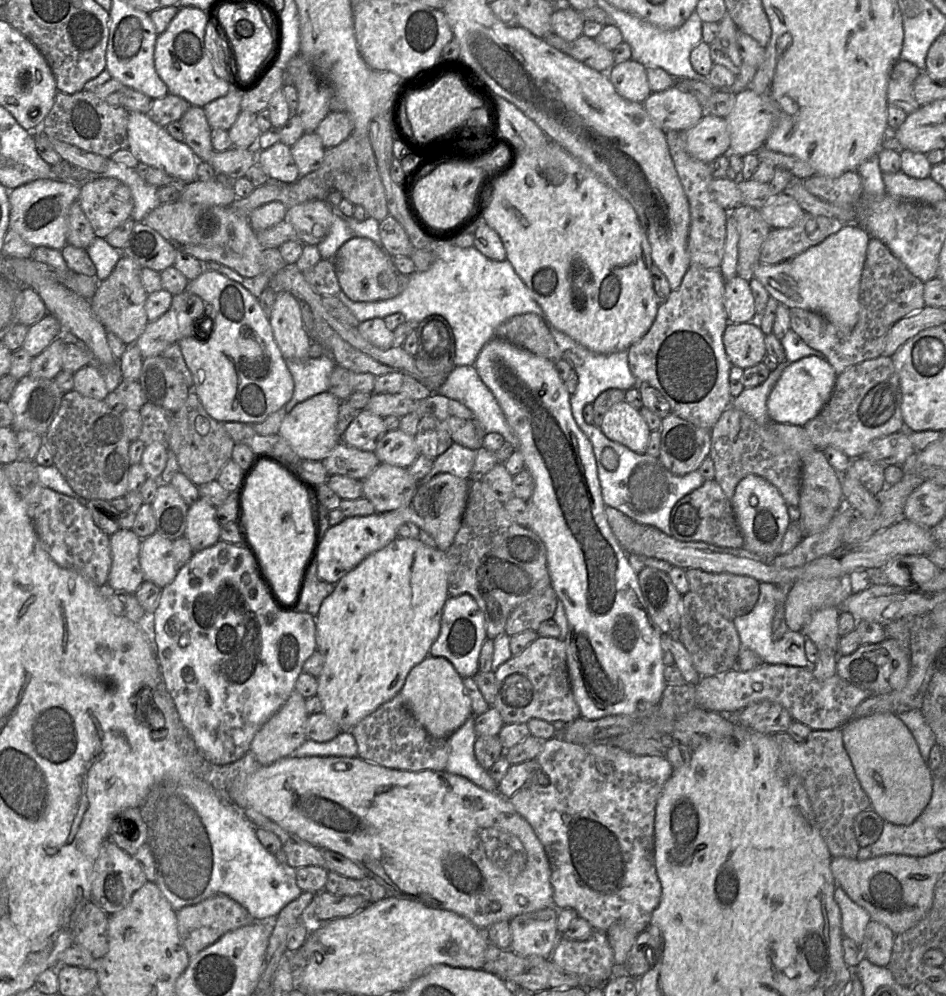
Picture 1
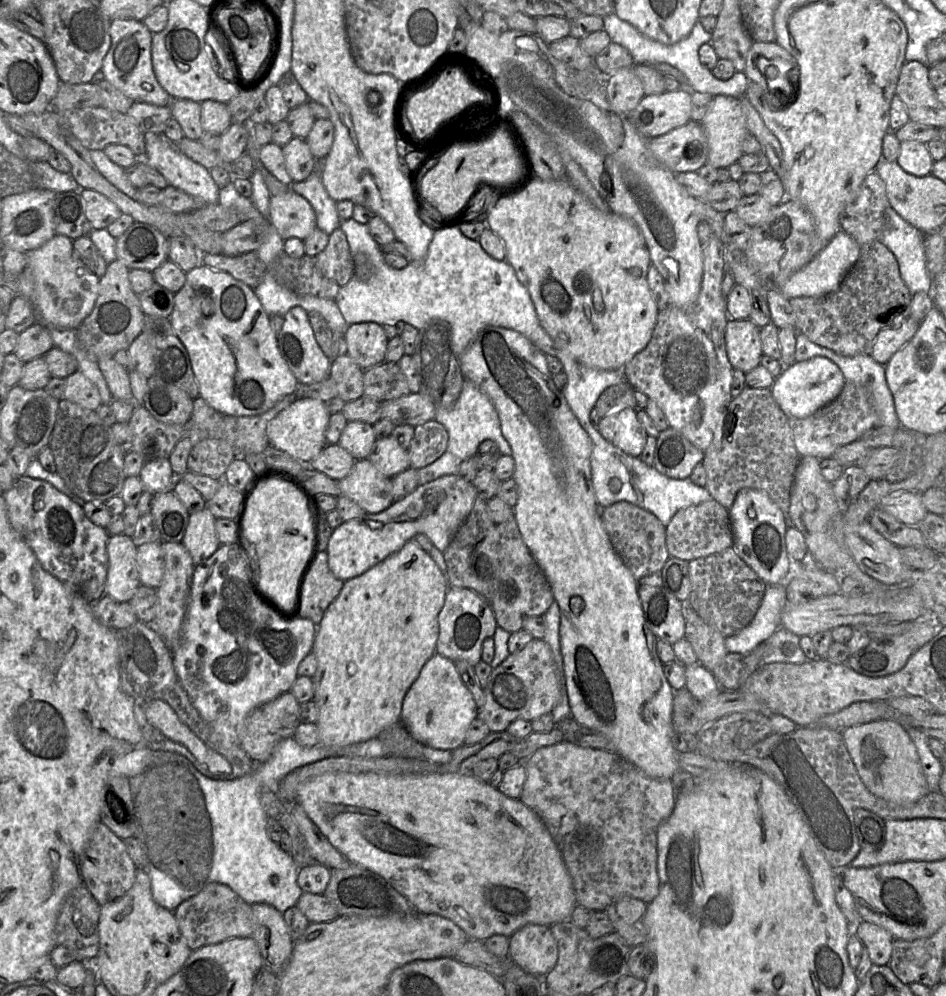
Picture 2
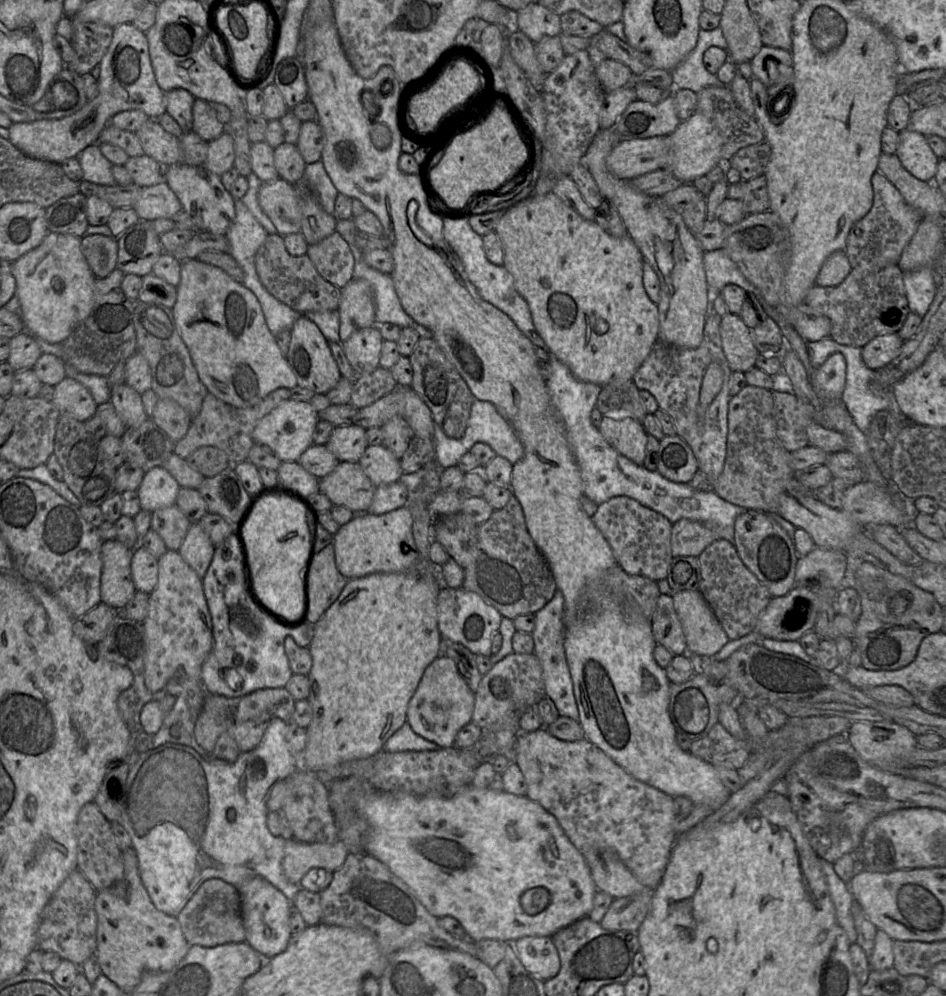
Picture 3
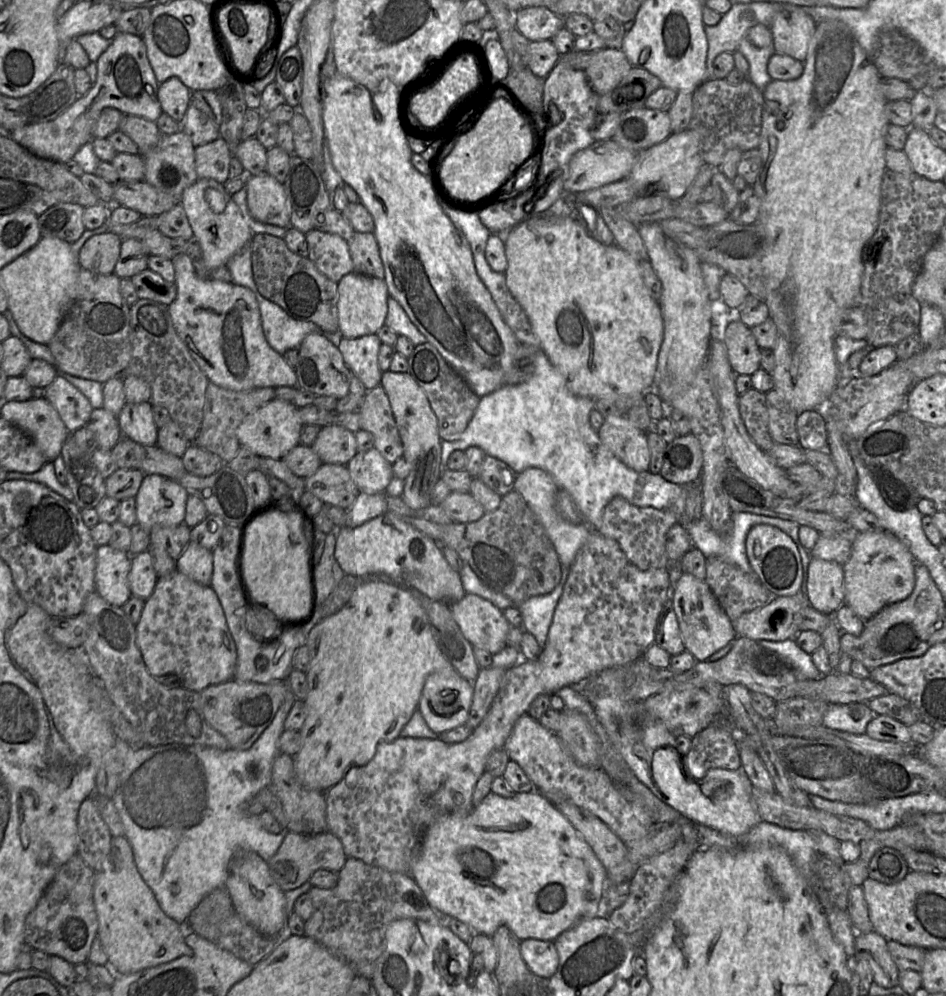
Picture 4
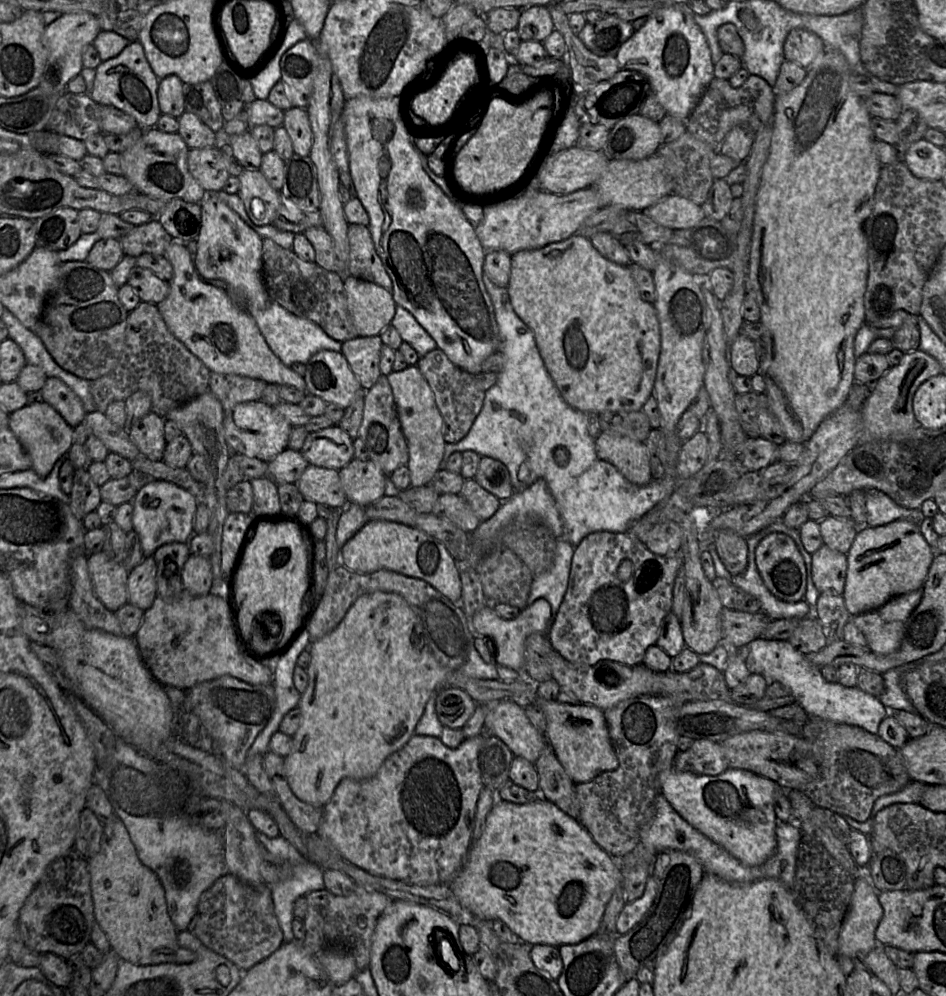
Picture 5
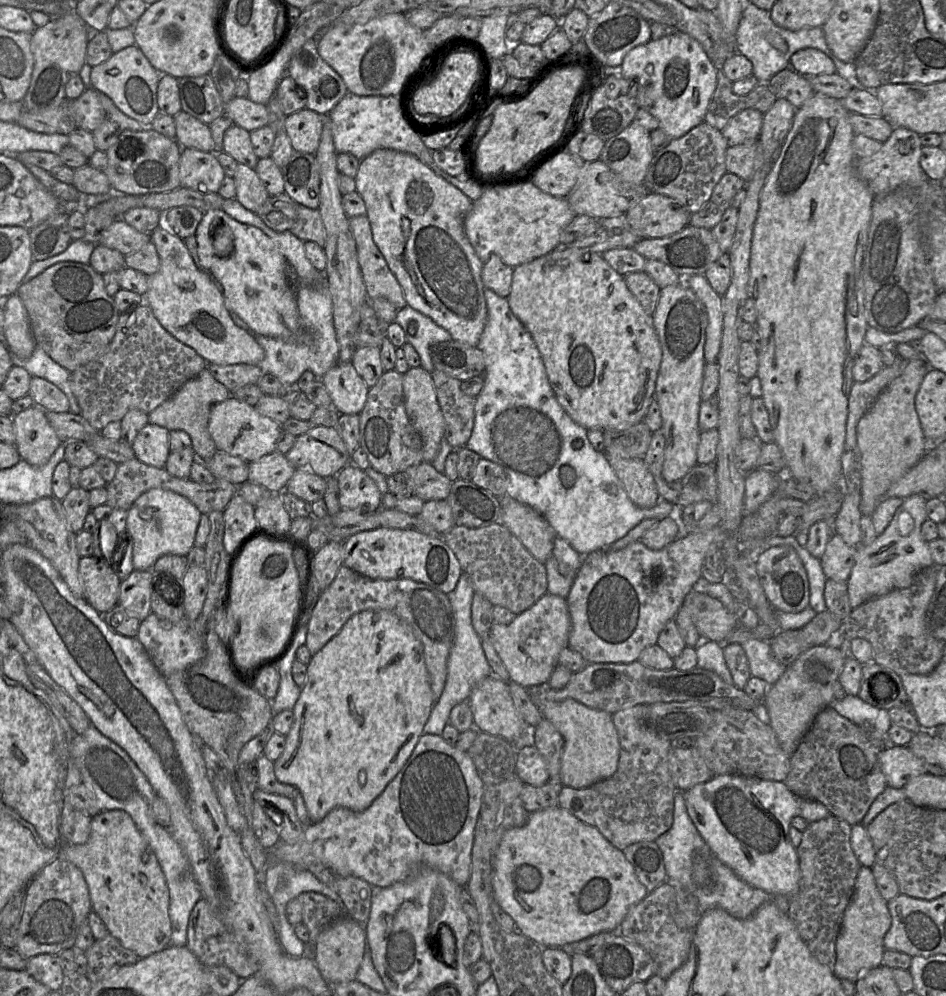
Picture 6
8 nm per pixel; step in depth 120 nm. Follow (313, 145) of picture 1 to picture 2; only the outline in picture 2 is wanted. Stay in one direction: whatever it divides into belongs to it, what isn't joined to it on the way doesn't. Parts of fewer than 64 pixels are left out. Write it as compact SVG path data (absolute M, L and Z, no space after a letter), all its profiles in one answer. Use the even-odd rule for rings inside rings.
M294 137L282 147L285 166L293 182L306 180L316 169L317 160L305 139Z

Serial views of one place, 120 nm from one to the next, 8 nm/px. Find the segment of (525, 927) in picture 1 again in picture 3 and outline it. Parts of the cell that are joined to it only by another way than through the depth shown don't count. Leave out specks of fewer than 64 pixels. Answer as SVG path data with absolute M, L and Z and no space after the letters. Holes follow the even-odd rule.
M523 936L513 943L523 966L535 977L547 980L560 970L560 957L550 936Z

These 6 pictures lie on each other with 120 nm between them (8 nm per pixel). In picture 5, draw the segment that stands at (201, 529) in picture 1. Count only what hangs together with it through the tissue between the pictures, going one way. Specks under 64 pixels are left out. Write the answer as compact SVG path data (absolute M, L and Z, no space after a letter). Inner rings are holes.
M190 554L182 570L184 590L192 596L205 596L210 593L213 574L209 557Z

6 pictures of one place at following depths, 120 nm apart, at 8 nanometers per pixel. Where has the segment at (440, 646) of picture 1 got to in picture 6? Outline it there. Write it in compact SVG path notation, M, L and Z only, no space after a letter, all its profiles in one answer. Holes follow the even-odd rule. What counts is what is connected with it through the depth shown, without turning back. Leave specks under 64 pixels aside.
M546 593L509 624L493 623L489 634L509 673L509 680L524 687L546 685L558 666L560 652L568 647L571 618L566 598Z

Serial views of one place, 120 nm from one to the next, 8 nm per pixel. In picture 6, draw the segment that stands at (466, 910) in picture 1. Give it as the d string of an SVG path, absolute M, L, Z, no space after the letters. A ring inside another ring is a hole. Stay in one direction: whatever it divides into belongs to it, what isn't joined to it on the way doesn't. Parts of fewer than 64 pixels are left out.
M559 805L531 812L524 826L506 831L493 858L493 899L514 920L517 931L543 947L562 947L603 931L618 931L629 909L648 895L646 887L638 880L634 868L624 851L612 845L594 826L584 823Z

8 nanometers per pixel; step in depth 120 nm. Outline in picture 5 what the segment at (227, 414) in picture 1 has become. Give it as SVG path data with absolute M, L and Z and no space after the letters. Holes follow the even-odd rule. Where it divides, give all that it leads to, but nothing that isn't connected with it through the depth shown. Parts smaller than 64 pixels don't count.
M173 240L165 250L164 256L173 267L173 276L169 281L170 290L166 298L156 304L169 331L209 370L219 374L230 374L260 379L268 384L289 385L306 391L306 383L290 367L286 366L269 348L261 334L255 319L245 306L234 304L231 296L221 288L213 286L210 280L200 277L191 260L185 244Z

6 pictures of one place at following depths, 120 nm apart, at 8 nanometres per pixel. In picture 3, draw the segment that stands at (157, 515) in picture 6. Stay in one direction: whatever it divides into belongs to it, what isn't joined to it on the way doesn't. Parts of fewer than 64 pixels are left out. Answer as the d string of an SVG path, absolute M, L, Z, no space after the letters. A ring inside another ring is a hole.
M162 466L146 471L137 489L140 508L153 512L175 505L180 486L176 479Z

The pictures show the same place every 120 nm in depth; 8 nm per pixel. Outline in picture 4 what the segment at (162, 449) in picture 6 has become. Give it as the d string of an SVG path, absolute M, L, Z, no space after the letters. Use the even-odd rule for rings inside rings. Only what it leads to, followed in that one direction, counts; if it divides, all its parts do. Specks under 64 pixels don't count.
M126 402L117 418L122 437L127 437L143 446L157 445L158 428L149 402L137 404Z

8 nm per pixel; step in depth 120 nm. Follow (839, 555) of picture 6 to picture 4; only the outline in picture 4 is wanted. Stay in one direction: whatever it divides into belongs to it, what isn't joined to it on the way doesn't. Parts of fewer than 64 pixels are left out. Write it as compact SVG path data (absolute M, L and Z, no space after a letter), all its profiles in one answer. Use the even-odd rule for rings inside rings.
M812 558L806 579L805 600L818 612L834 615L844 604L844 565L835 561Z

